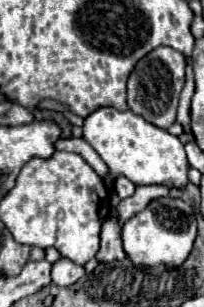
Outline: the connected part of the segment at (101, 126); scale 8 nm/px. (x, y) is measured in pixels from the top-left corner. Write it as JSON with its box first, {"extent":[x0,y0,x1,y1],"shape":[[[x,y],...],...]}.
{"extent":[83,107,187,187],"shape":[[[99,107],[89,113],[83,121],[83,139],[99,153],[99,157],[109,165],[111,179],[119,175],[127,177],[135,185],[169,185],[169,187],[185,187],[187,179],[187,157],[183,143],[145,121],[141,115],[133,111],[117,111],[115,107]]]}

